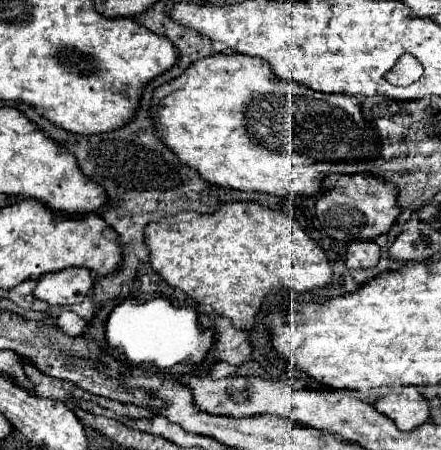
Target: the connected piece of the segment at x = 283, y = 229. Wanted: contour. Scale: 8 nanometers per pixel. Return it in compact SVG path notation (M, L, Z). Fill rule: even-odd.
M226 202L214 214L178 212L144 228L144 244L150 250L154 272L172 288L182 290L198 304L210 304L216 314L228 318L236 328L252 328L262 298L268 292L290 288L310 292L332 282L332 268L324 250L314 244L304 230L286 214L256 202Z

